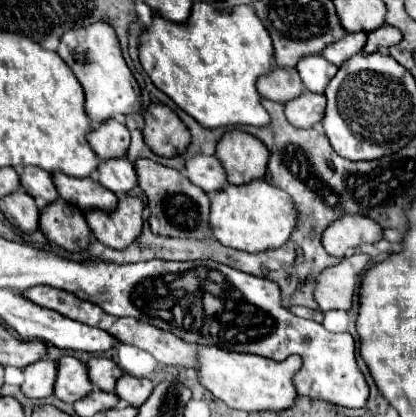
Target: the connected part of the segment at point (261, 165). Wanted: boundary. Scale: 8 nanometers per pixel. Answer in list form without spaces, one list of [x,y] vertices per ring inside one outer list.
[[[242,131],[226,133],[216,147],[216,157],[222,161],[232,185],[264,179],[268,173],[270,151],[256,137]]]

